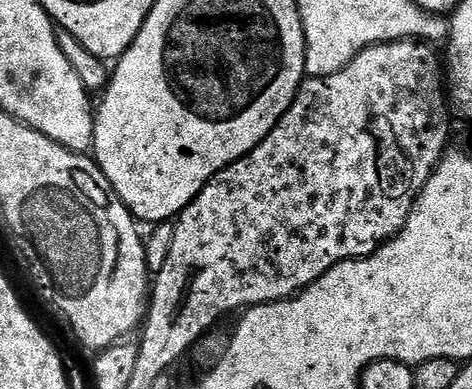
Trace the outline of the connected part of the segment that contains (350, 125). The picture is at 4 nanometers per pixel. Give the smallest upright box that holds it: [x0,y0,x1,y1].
[138,39,451,367]

